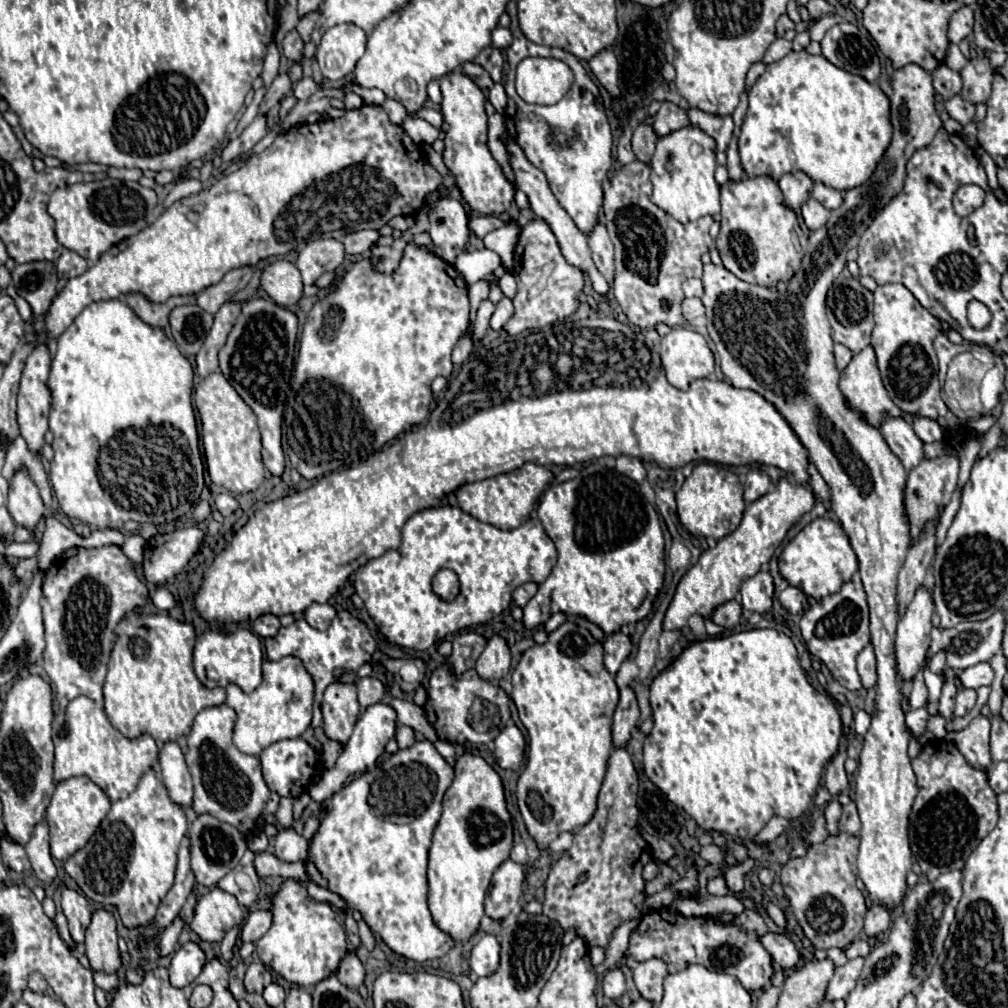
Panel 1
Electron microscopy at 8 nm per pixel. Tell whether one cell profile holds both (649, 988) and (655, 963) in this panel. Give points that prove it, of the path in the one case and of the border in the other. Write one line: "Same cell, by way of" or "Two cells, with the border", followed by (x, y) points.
Same cell, by way of (647, 971)

